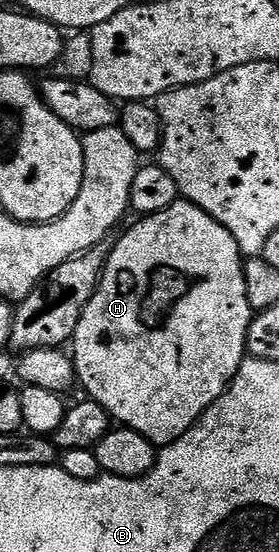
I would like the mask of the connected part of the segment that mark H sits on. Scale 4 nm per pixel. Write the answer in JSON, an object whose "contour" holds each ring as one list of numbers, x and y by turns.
{"contour":[[181,198,153,216,137,219,137,224,117,242,107,253,104,272,100,276,100,285,90,298,86,310,76,327,76,334,70,344,70,352,74,357,76,378,79,387,84,387,91,399,97,400,107,410,109,417,117,425,132,428,157,446,173,444,184,432,191,430,192,425,203,416,204,411,214,403,232,383,238,374,248,351,248,327,252,325,253,311,246,298,246,282,244,281,244,262,238,242,210,214,206,214,198,206,189,204]]}

